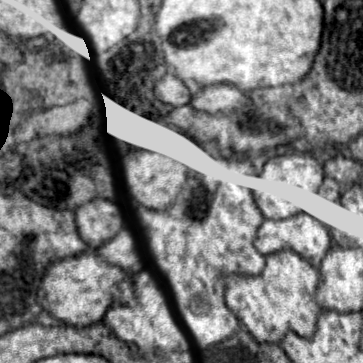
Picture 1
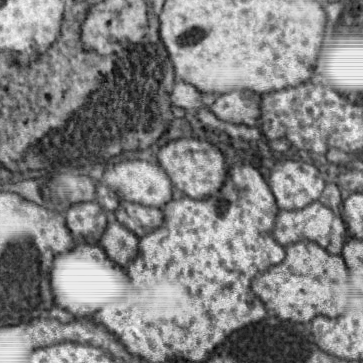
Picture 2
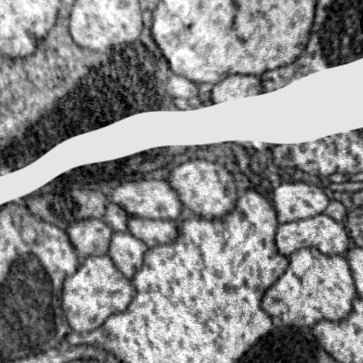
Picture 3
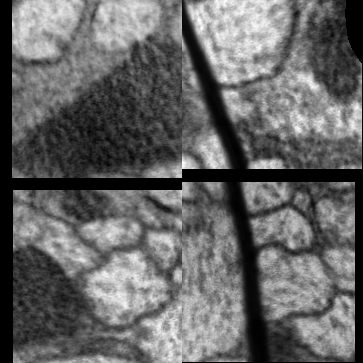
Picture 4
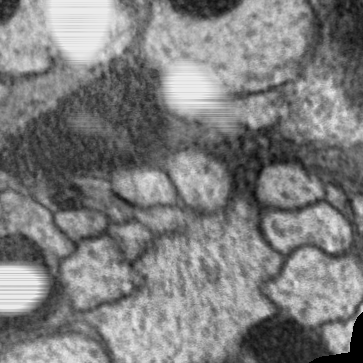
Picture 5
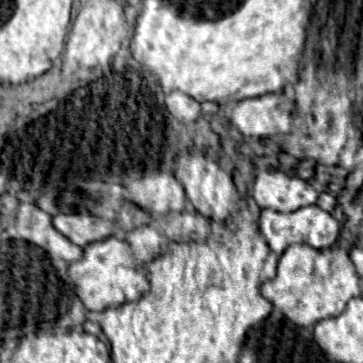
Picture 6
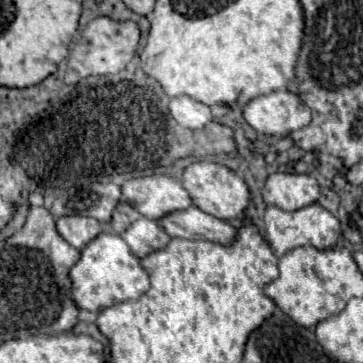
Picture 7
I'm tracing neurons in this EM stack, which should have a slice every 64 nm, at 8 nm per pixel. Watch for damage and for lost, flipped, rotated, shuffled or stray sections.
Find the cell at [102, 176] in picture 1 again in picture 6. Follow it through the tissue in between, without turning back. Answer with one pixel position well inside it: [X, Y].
[132, 217]

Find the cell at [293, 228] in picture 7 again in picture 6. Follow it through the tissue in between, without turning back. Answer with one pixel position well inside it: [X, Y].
[307, 224]

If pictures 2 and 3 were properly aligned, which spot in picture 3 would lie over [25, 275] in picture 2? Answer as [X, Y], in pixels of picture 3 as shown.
[34, 299]

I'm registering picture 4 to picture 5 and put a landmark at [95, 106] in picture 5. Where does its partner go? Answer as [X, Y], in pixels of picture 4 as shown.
[119, 99]

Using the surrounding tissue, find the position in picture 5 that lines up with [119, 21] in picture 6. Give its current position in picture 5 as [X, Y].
[125, 26]

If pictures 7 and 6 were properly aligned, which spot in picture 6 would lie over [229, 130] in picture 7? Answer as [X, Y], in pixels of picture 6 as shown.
[216, 127]

